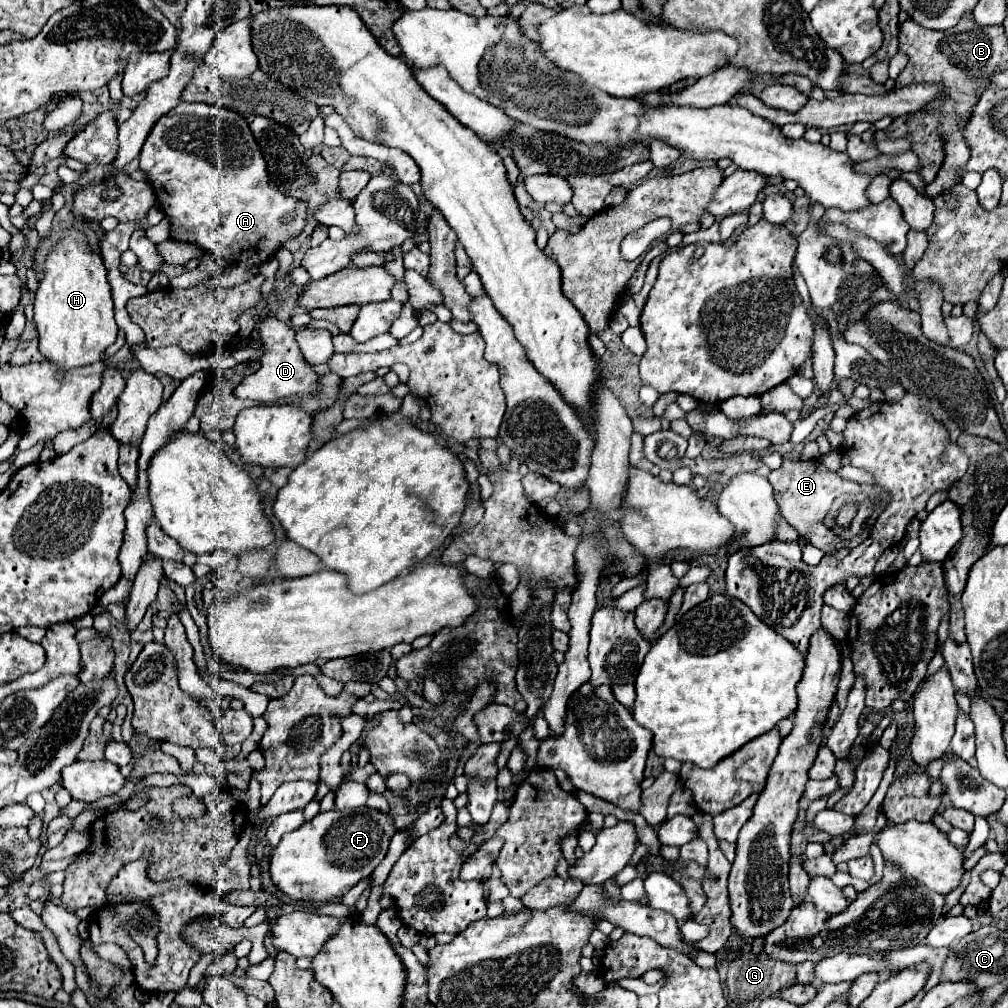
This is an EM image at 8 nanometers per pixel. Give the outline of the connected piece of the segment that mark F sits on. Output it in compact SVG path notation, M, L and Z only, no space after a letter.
M368 807L318 813L312 821L284 835L270 851L272 883L290 899L316 903L336 901L378 867L386 857L394 831L390 815Z

